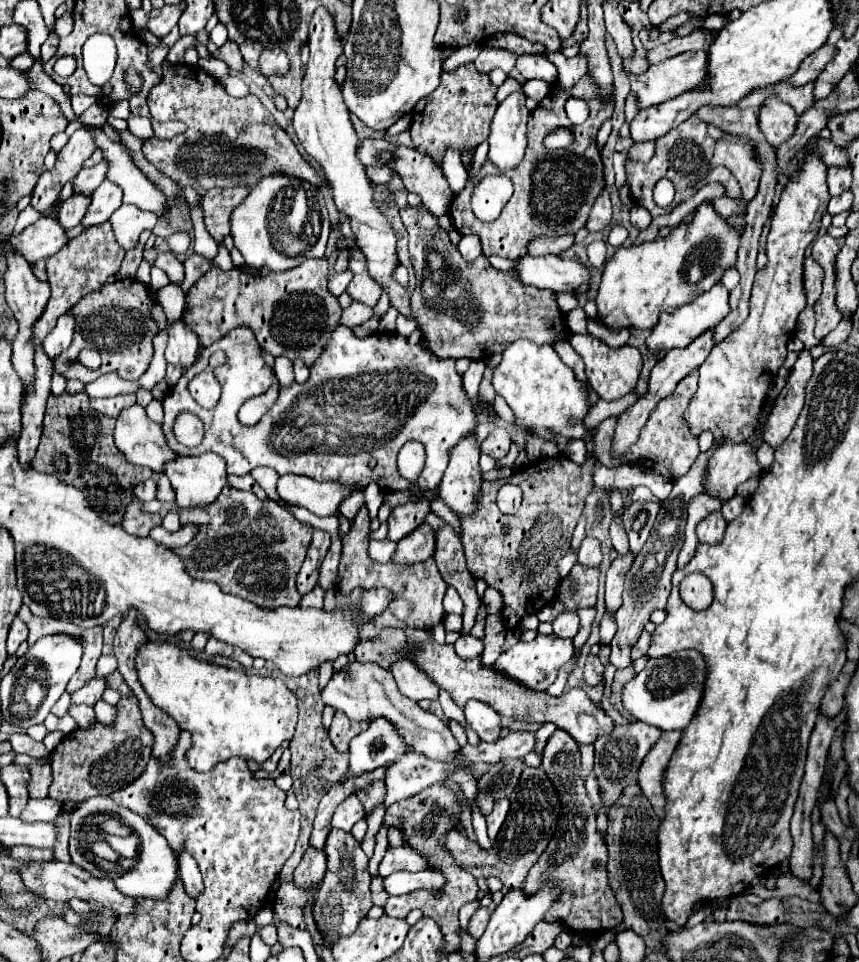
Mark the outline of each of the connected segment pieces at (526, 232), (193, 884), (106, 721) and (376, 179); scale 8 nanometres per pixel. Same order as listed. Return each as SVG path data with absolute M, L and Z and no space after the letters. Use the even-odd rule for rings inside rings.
M583 75L571 89L561 89L559 85L553 85L549 95L529 115L525 157L517 167L505 171L505 175L515 185L513 201L509 201L509 205L505 205L501 217L493 223L481 223L479 219L475 219L469 199L471 199L471 191L473 191L475 183L479 179L483 179L485 175L497 173L499 169L489 159L485 159L481 171L471 173L473 151L465 149L461 153L461 161L469 173L467 185L453 197L451 207L449 207L449 213L453 217L455 227L457 227L457 219L459 219L459 227L457 227L459 233L463 233L463 235L465 233L477 233L481 237L483 249L489 251L489 255L517 259L517 257L523 257L527 253L529 241L533 241L541 235L575 235L581 227L585 227L587 215L589 215L597 195L605 187L603 163L601 163L601 155L599 155L595 139L597 139L597 131L599 131L601 123L607 117L611 117L613 107L615 107L615 91L611 95L603 97L599 85L589 75ZM571 95L585 99L585 103L591 109L589 119L583 125L571 125L571 121L565 115L563 105L567 101L567 97L571 97ZM557 127L565 127L565 129L573 131L573 145L567 147L563 153L551 153L543 145L543 139Z
M185 851L185 853L179 855L179 865L181 865L181 879L185 883L185 891L193 899L197 899L197 893L201 893L203 879L201 879L201 871L199 871L199 865L197 865L195 857Z
M97 701L95 713L97 713L97 721L101 721L103 725L113 725L115 717L117 717L117 707L113 707L105 701Z
M367 167L367 177L369 177L369 181L371 181L371 183L375 183L375 185L383 185L383 183L391 181L391 177L393 177L393 175L395 175L395 173L393 173L391 169Z

